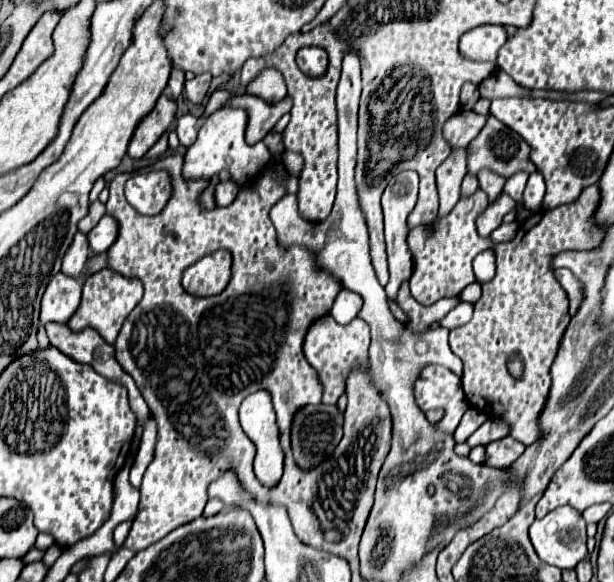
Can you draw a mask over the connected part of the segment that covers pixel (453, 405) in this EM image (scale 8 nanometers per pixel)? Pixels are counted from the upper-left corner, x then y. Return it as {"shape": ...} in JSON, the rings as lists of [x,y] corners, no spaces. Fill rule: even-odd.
{"shape":[[[427,365],[415,383],[415,401],[423,413],[431,409],[445,409],[445,417],[437,423],[439,429],[453,433],[469,409],[461,389],[461,379],[447,367]]]}

